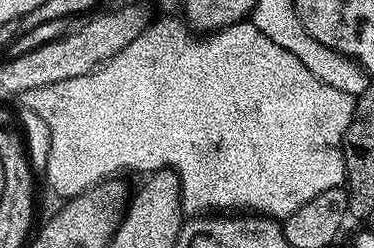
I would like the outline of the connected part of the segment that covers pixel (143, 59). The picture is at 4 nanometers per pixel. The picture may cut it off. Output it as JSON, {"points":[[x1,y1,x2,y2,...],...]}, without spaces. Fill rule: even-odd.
{"points":[[244,19,235,25,226,25,224,29,217,29,206,35,187,33,188,26,180,21,152,20,143,33,137,35,137,39,129,43,129,47,125,47,125,51,121,51,118,57,109,58,104,65,91,73,65,79,61,83,37,87,22,94,21,101,43,120,43,125,47,128,47,137,51,140,51,150,47,153,47,185,56,193,56,197,67,199,67,177,71,177,71,171,81,171,81,165,77,165,77,157,87,157,87,151,109,151,107,141,111,139,111,135,123,135,123,123,131,123,131,133,133,123,141,123,137,125,141,133,157,135,157,139,167,137,169,141,173,141,173,163,168,163,167,168,179,175,184,210,196,209,196,214,199,215,207,215,212,211,250,211,252,214,272,219,285,219,293,215,297,207,305,207,309,199,317,199,321,191,340,188,347,180,347,168,343,162,343,136,349,127,351,117,355,114,355,98,345,95,345,91,337,91,337,87,329,87,329,83,321,83,321,79,317,79,317,75,313,75,313,71,309,71,309,67,305,67,305,63,301,63,297,55,289,55,285,47,277,47,273,39,261,35,261,31,257,31,257,27,250,19],[79,113,91,113,91,137,83,137,83,121,79,121]]}

